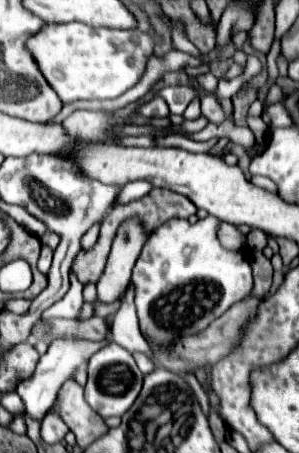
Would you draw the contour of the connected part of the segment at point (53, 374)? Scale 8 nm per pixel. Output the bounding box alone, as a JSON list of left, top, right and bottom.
[16,340,110,420]

